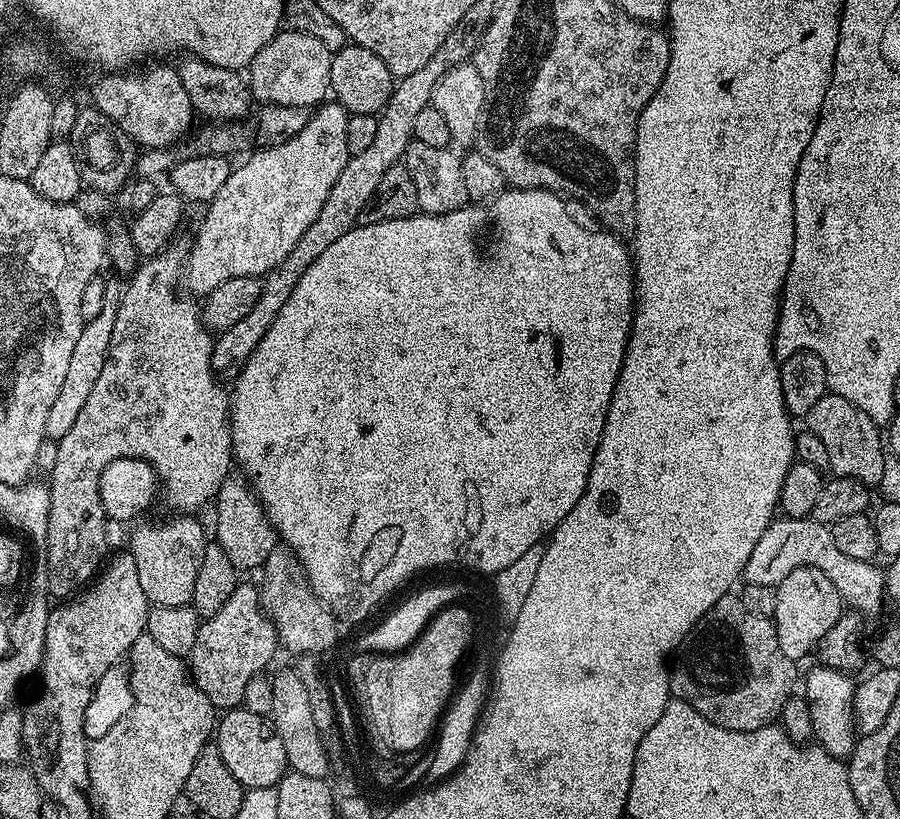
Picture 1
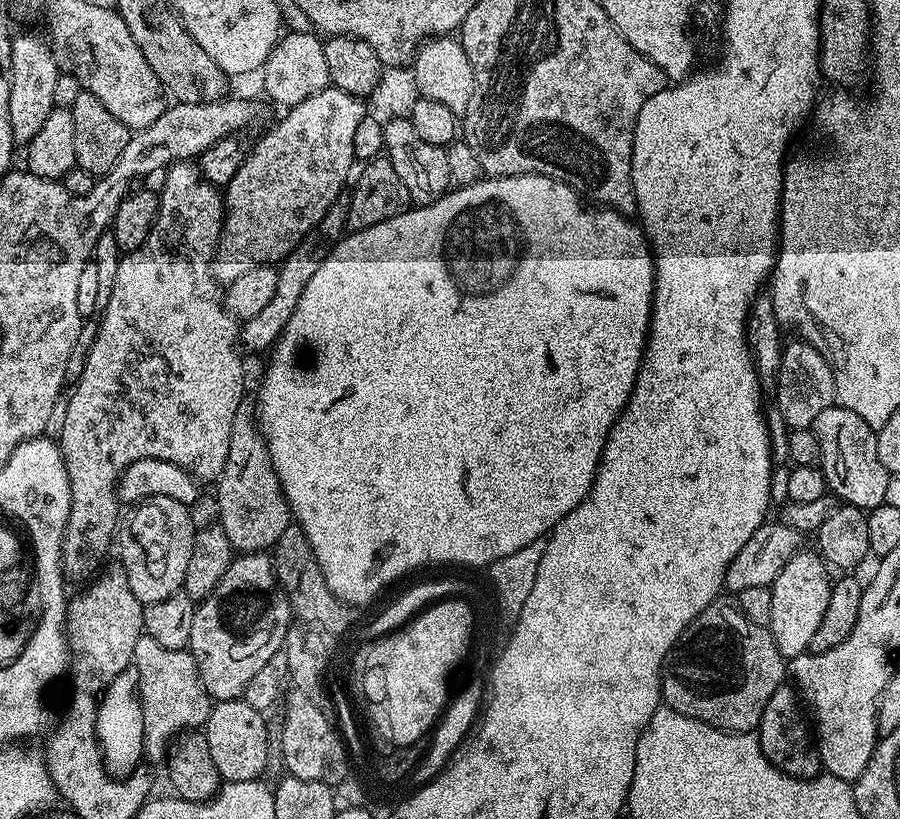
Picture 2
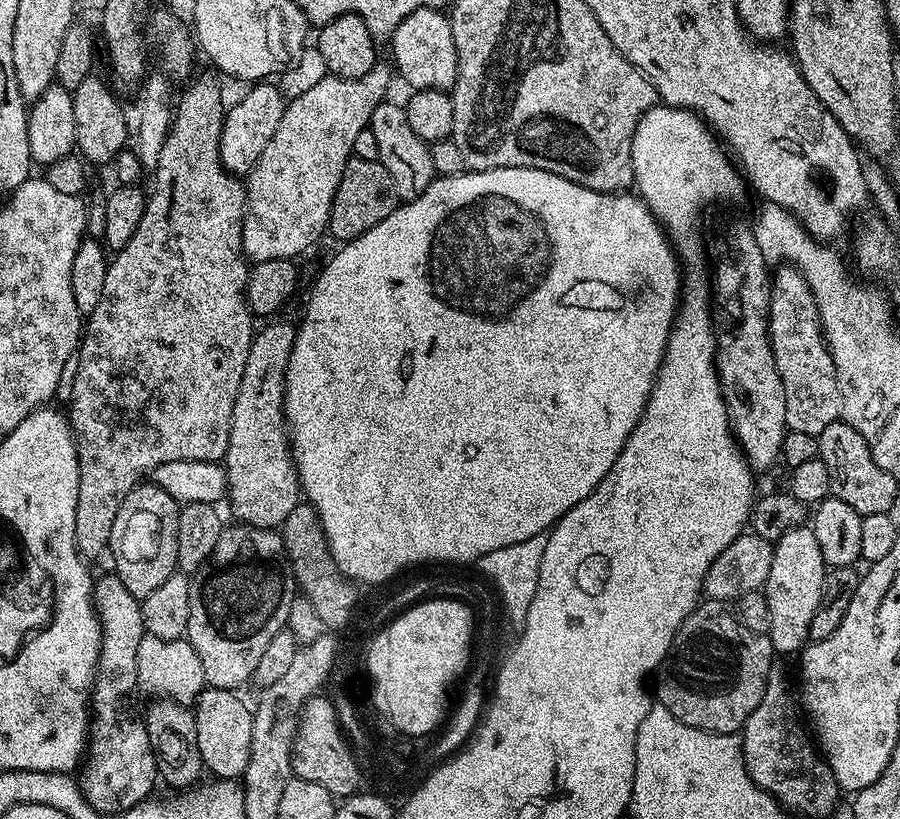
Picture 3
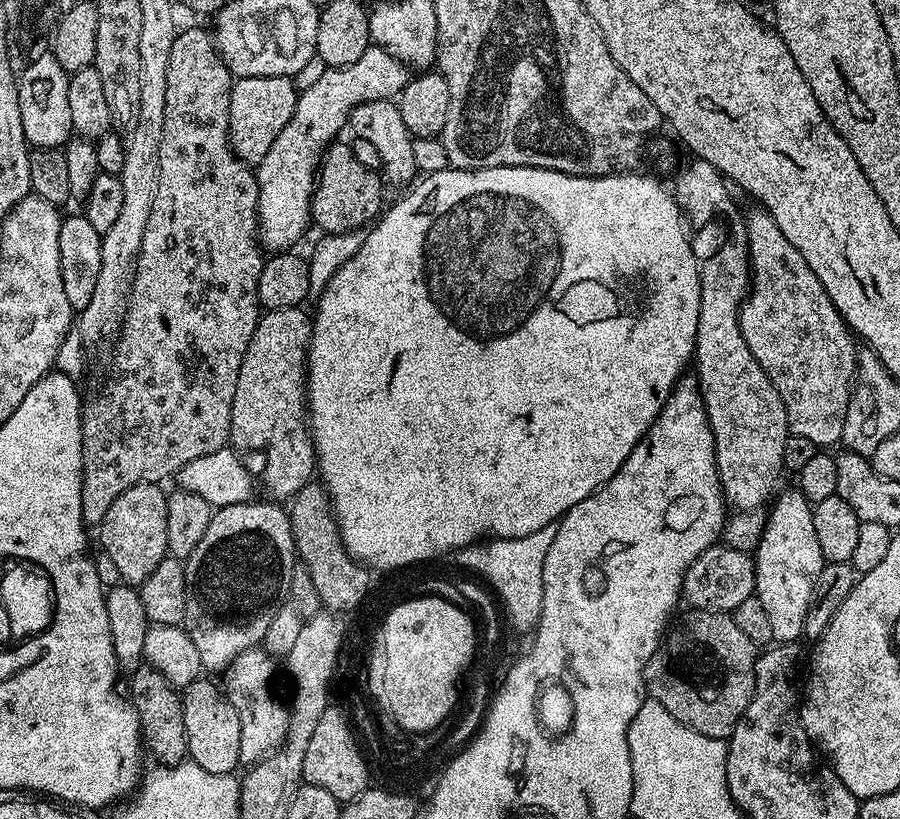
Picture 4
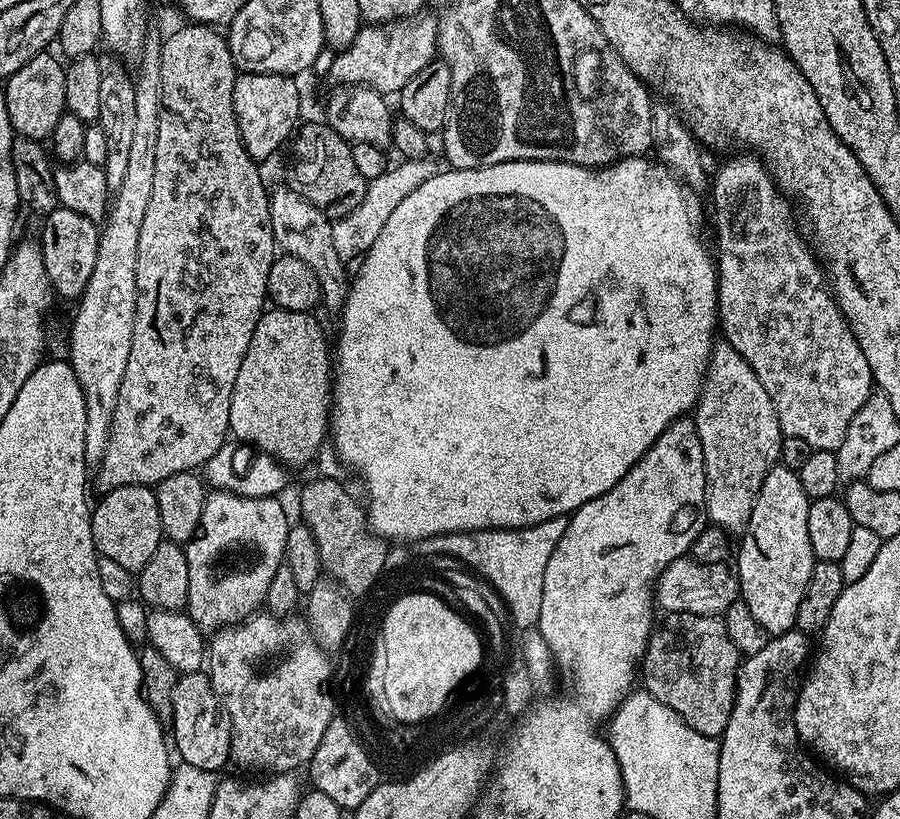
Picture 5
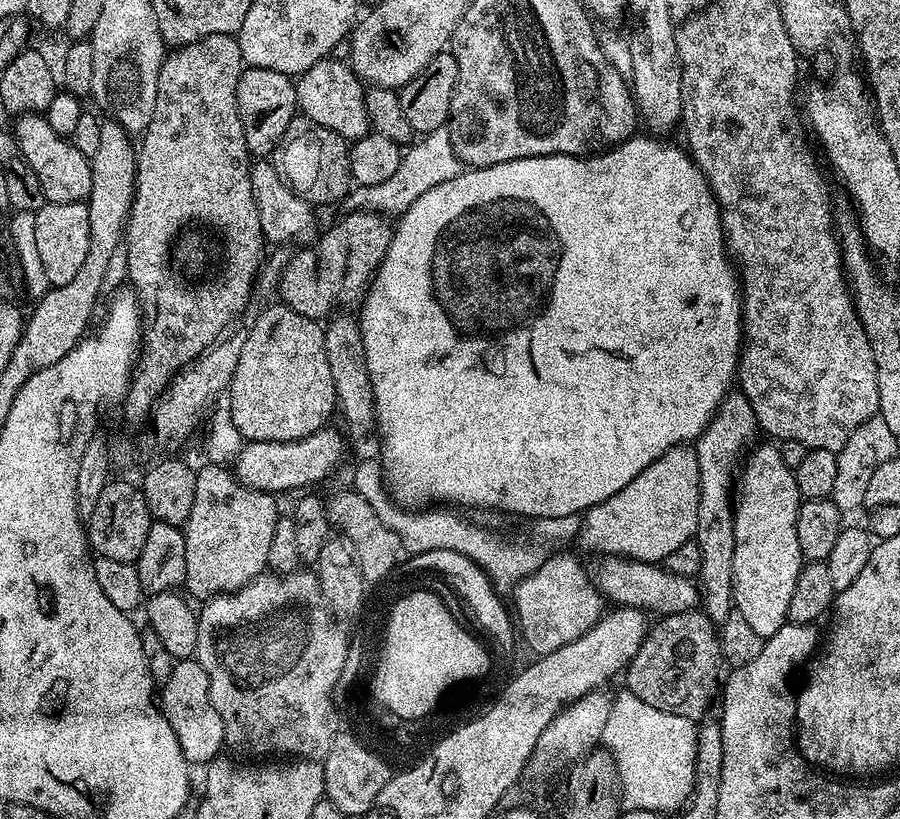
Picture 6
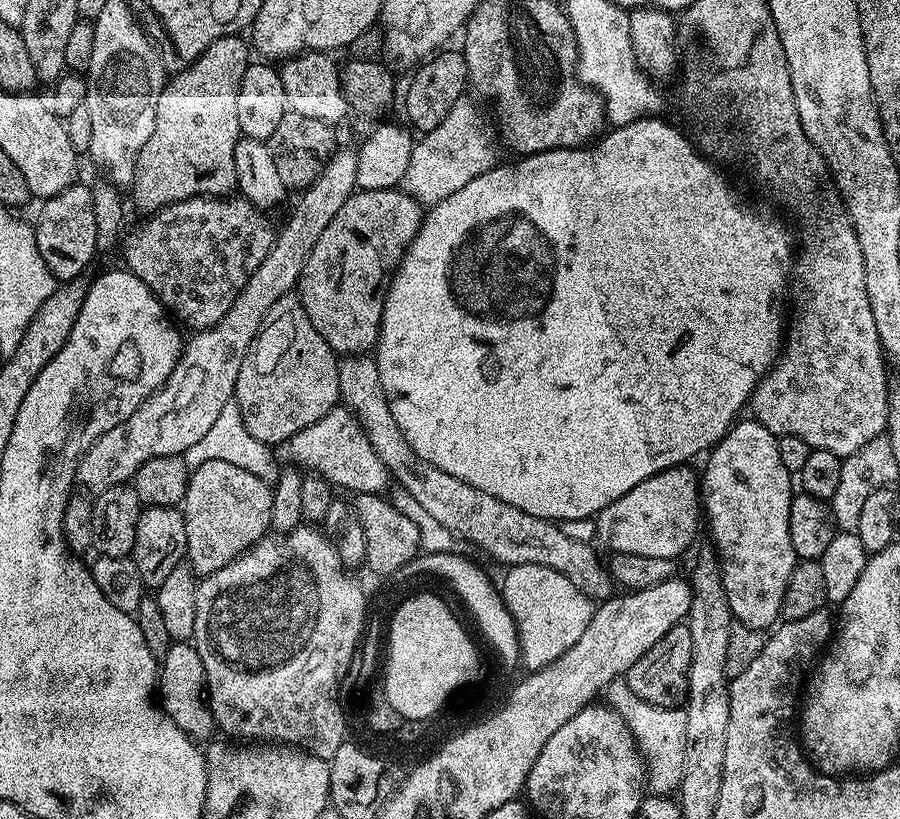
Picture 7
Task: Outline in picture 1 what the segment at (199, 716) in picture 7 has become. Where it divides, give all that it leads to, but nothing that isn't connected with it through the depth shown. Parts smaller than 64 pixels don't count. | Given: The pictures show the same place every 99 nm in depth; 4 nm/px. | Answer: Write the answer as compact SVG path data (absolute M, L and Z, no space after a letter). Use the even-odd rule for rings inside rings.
M243 706L225 711L214 729L214 743L222 754L230 774L238 778L244 789L275 788L289 771L286 746L276 732L276 726L267 716L259 716Z

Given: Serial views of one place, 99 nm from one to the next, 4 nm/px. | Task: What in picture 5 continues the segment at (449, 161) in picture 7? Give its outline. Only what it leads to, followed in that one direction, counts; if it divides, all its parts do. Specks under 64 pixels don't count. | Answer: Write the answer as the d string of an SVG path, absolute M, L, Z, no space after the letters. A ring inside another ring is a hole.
M432 158L401 159L399 163L393 163L382 174L378 174L378 178L369 180L366 198L362 198L362 202L358 202L358 206L354 206L354 210L350 210L350 214L338 216L332 220L334 247L338 252L338 258L343 262L359 261L364 253L370 250L370 246L374 246L374 238L378 238L378 234L382 234L382 226L386 226L386 222L390 219L390 214L394 214L395 208L409 194L414 194L414 190L418 190L418 186L422 186L422 182L434 178L438 171L438 165L432 161Z

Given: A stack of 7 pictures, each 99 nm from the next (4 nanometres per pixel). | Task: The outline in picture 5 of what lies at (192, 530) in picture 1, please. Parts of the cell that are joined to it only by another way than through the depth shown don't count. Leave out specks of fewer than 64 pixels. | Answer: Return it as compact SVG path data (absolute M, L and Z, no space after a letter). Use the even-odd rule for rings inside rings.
M131 484L109 488L100 501L95 501L92 508L92 533L96 551L100 556L111 558L126 566L134 574L139 574L150 562L154 550L162 543L164 531L162 518L158 518L158 498L155 491L147 484Z

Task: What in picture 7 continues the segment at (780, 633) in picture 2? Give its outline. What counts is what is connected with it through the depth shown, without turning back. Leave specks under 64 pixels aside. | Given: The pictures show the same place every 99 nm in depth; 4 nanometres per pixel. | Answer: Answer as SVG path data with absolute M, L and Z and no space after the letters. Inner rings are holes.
M755 418L744 419L737 419L726 435L717 442L716 447L707 453L708 465L704 468L704 476L702 472L702 516L706 521L706 528L708 524L709 534L712 535L713 542L711 541L711 543L714 545L716 559L720 561L722 586L726 586L726 602L730 602L733 617L739 623L751 628L768 630L780 620L782 594L786 592L786 582L790 582L790 574L794 570L798 559L794 546L790 542L790 502L794 495L794 489L792 489L792 484L794 488L794 476L793 473L786 470L786 466L782 466L782 457L778 455L778 446L776 445L778 437L770 430L766 430L766 426L762 426Z

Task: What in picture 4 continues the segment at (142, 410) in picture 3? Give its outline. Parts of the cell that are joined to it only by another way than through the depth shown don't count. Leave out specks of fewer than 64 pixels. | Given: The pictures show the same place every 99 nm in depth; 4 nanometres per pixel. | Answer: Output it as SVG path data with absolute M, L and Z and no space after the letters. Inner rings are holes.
M200 26L192 29L177 31L174 38L174 46L170 46L170 70L166 70L166 122L162 126L162 146L160 147L160 161L158 162L158 190L154 194L154 202L150 206L150 222L146 222L146 234L142 234L142 250L140 256L136 259L136 274L132 277L132 290L128 293L128 309L124 315L124 324L120 328L120 335L115 341L116 353L112 356L112 373L108 376L108 381L104 384L104 389L97 394L96 400L85 399L82 404L80 417L82 418L82 470L84 471L84 481L82 482L82 508L88 508L88 516L92 516L92 526L99 525L106 514L104 508L110 510L114 498L118 494L122 494L120 488L124 491L130 486L138 486L142 483L159 483L164 479L175 477L176 473L182 470L182 466L186 466L186 462L194 462L194 458L206 458L210 454L214 454L214 450L225 447L229 443L228 431L230 430L230 418L232 417L232 403L234 402L234 390L238 386L238 370L242 366L242 358L246 354L246 346L250 346L250 338L254 334L256 324L259 322L262 309L260 307L260 299L256 297L258 294L258 278L262 274L262 266L266 259L265 253L262 251L262 245L258 239L258 221L256 211L258 210L258 182L256 181L256 173L244 161L239 160L232 152L232 144L228 141L228 123L230 122L230 94L232 93L232 85L234 77L231 70L224 64L224 60L220 57L220 51L216 48L216 42L211 31L203 32Z

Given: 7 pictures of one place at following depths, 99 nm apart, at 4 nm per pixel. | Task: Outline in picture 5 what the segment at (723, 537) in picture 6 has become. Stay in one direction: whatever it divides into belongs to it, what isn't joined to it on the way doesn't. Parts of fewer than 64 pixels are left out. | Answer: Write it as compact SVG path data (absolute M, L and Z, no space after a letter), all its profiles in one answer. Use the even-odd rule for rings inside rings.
M720 342L713 347L712 357L708 363L708 373L700 387L700 398L694 409L694 419L698 430L698 442L702 446L702 462L706 470L706 510L708 519L715 527L724 529L729 534L743 533L750 522L754 502L762 490L766 474L775 464L780 463L780 451L785 434L780 429L778 414L766 386L754 374L750 362L734 350L727 342Z

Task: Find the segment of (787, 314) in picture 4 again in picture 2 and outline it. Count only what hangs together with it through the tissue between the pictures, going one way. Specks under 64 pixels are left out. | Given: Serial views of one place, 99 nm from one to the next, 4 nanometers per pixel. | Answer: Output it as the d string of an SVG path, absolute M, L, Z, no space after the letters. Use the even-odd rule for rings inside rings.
M792 338L789 344L787 341L783 345L780 353L780 371L775 384L776 408L780 411L781 418L788 423L789 429L812 428L818 414L836 404L834 374L826 358L822 358L822 354L814 350L814 346L799 338Z

